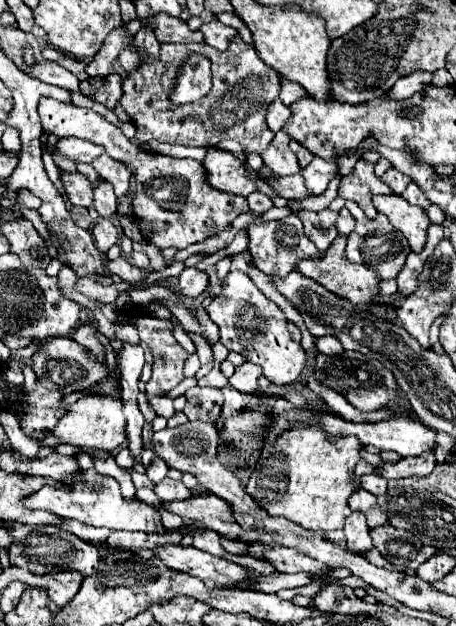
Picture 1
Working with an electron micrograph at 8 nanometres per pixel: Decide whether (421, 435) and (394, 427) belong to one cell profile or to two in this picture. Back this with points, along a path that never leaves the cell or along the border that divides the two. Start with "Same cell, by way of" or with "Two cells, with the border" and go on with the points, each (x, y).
Same cell, by way of (408, 433)

